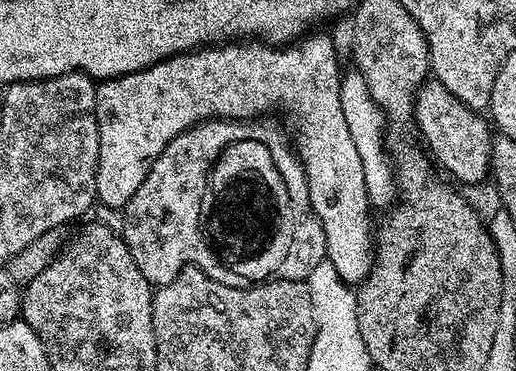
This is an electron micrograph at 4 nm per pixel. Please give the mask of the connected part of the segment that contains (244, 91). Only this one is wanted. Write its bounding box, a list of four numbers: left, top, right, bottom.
[95,32,373,281]

